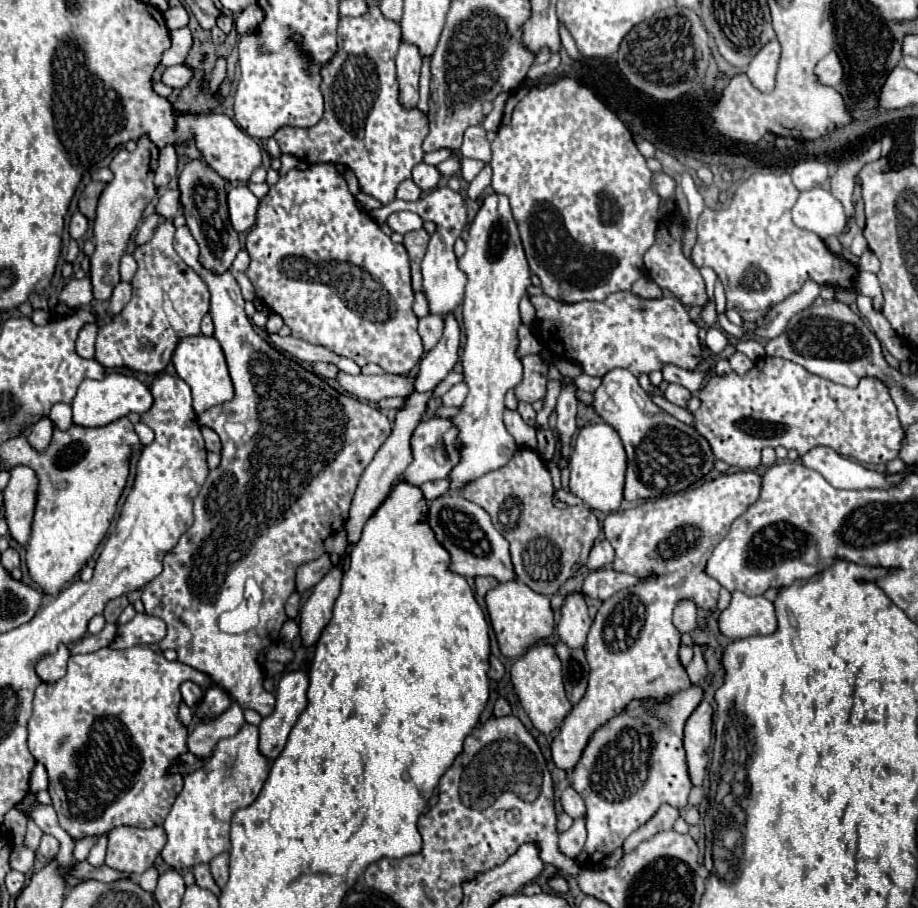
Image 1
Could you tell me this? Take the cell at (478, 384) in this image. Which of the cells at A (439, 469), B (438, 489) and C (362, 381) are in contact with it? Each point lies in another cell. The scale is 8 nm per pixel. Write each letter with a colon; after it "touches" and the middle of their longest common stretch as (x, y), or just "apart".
A: touches (460, 442)
B: touches (449, 484)
C: apart

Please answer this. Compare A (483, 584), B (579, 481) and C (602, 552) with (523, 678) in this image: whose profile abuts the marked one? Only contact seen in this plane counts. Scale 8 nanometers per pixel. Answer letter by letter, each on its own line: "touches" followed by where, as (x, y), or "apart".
A: apart
B: apart
C: apart

